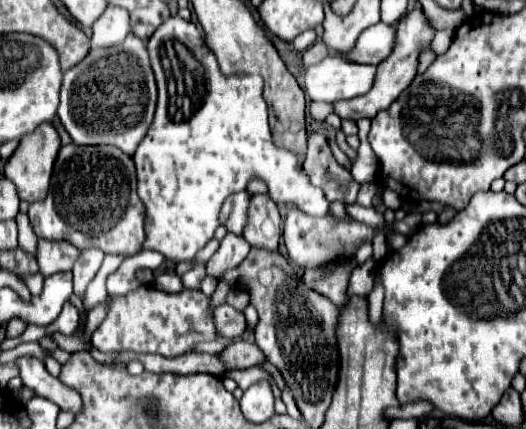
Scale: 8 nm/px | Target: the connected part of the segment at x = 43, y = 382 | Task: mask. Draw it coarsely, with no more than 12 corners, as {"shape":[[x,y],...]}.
{"shape":[[20,357],[24,385],[60,409],[80,411],[80,395],[52,377],[40,359]]}

